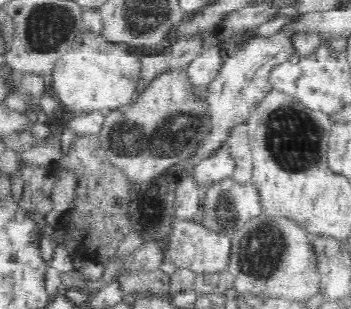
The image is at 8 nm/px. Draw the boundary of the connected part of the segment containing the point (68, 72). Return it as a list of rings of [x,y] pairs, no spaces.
[[[81,34],[71,44],[69,52],[57,60],[51,75],[53,98],[67,115],[91,110],[107,114],[134,102],[140,79],[140,61],[139,56],[129,52],[123,43],[112,44],[101,35]]]

